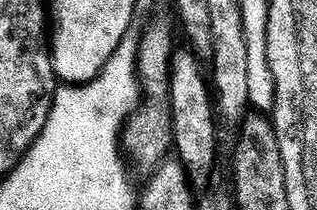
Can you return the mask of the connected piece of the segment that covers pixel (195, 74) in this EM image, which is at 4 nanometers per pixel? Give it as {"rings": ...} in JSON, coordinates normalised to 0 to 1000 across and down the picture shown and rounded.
{"rings":[[[552,233],[536,257],[536,633],[543,719],[558,771],[587,800],[590,838],[615,895],[637,890],[662,852],[675,814],[675,752],[688,719],[675,695],[688,681],[681,590],[681,490],[669,467],[669,414],[656,357],[637,343],[640,286],[596,233]]]}

